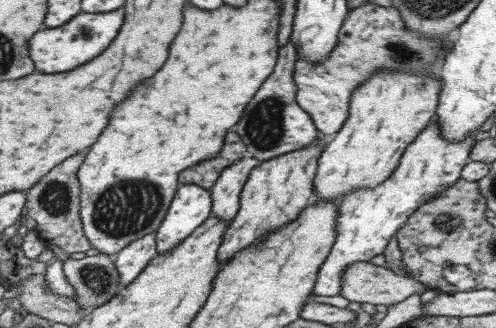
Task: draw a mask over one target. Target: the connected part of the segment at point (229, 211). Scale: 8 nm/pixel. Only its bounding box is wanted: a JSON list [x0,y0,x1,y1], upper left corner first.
[209,156,258,225]

